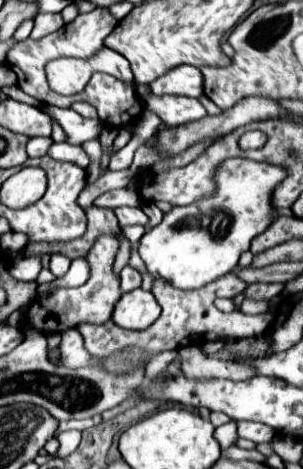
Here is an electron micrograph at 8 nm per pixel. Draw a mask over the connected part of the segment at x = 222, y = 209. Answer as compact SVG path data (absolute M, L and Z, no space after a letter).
M232 158L220 164L216 178L218 192L216 200L212 200L212 212L212 204L208 202L172 208L164 214L164 220L140 240L138 252L146 270L178 290L198 290L206 286L206 282L214 282L236 268L240 254L250 248L250 240L272 224L274 208L270 204L270 192L286 178L286 170L248 158Z

